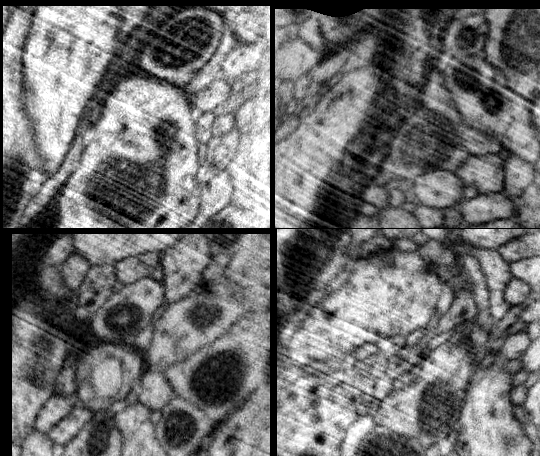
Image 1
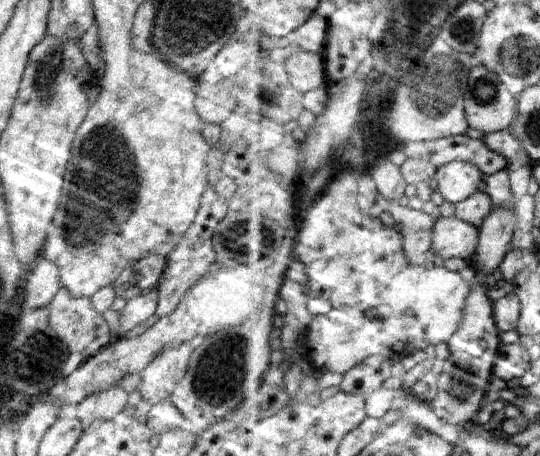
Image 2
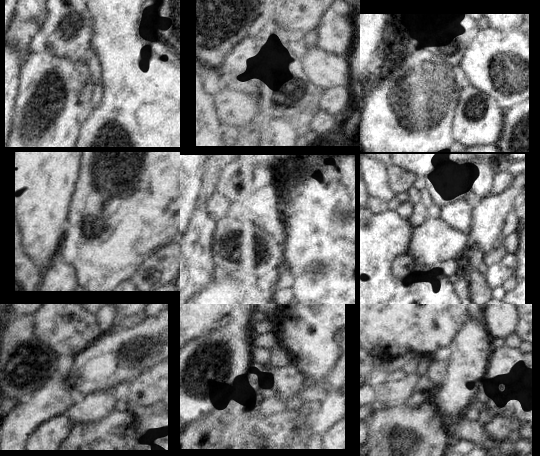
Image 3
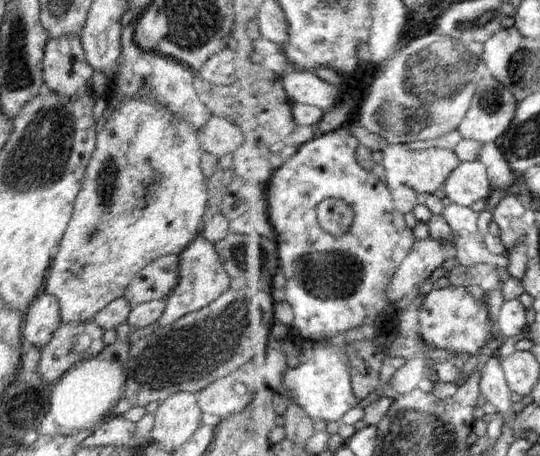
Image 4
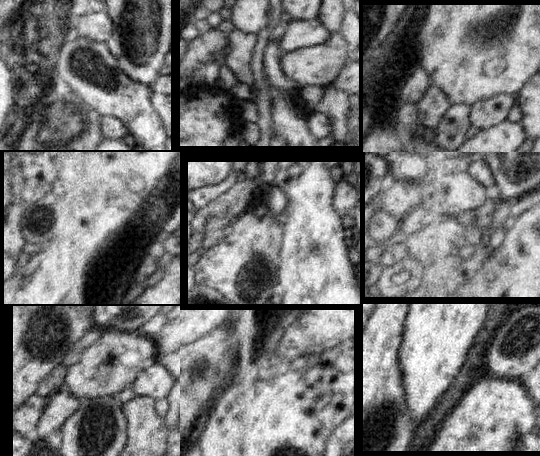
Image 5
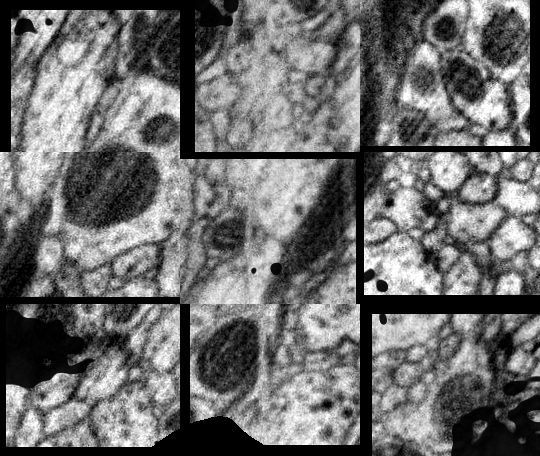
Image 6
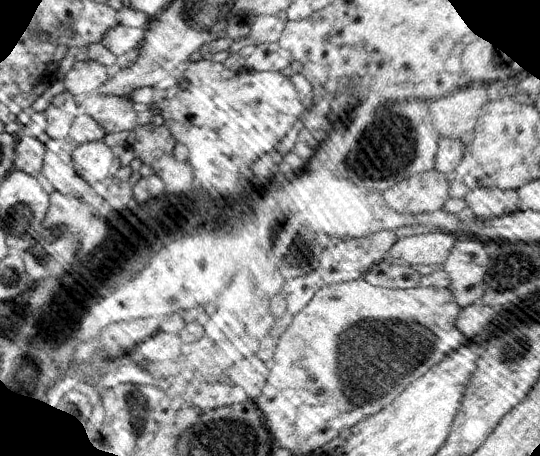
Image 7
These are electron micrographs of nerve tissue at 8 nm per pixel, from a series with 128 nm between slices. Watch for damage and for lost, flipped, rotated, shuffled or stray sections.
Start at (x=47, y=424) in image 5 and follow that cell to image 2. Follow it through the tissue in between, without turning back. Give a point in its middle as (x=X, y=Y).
(x=59, y=442)

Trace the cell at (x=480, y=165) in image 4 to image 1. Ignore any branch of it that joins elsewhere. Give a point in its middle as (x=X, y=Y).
(x=441, y=190)

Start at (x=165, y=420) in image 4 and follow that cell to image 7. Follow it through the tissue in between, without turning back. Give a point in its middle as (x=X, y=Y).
(x=428, y=190)

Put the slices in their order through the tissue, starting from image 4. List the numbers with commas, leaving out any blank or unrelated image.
4, 3, 2, 7, 6, 1, 5

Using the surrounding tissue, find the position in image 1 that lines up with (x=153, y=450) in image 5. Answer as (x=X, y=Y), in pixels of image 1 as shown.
(x=150, y=455)

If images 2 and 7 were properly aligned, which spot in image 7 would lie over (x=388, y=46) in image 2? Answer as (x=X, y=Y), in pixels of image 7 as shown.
(x=77, y=308)

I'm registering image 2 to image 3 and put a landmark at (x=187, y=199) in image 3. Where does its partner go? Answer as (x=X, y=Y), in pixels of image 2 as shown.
(x=192, y=196)

